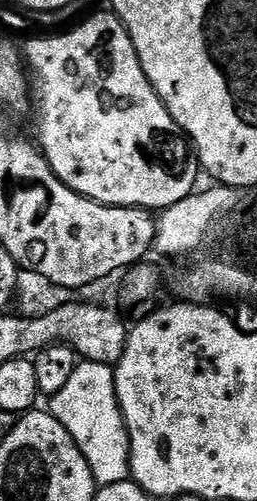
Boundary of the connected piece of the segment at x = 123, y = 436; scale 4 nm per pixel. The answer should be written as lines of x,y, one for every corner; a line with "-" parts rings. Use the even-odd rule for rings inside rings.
92,360
76,363
69,383
49,400
49,411
69,430
73,442
85,454
96,485
116,484
131,474
131,443
115,389
115,369

